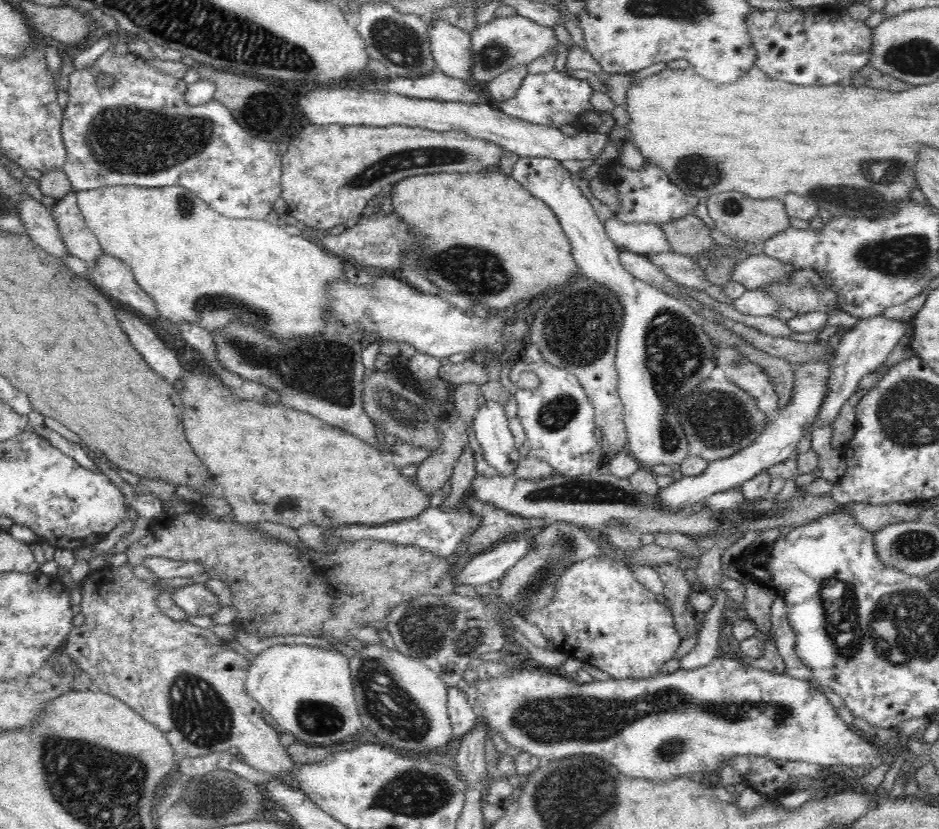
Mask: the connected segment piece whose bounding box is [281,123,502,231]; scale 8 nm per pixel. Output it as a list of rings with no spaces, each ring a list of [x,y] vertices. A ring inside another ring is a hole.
[[[308,123],[282,154],[283,172],[281,197],[287,204],[288,214],[311,229],[328,231],[344,225],[346,220],[360,216],[367,202],[382,189],[388,189],[399,180],[418,175],[434,175],[440,172],[466,173],[488,171],[498,167],[502,150],[485,140],[473,139],[461,132],[434,132],[424,128],[402,125],[388,127],[341,124]]]

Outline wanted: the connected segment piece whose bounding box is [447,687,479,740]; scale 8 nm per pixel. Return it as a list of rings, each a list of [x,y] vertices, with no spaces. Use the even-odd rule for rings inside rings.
[[[459,687],[448,688],[447,707],[449,717],[451,718],[451,725],[453,726],[453,736],[461,740],[476,726],[479,718],[469,708],[465,696],[461,693]]]

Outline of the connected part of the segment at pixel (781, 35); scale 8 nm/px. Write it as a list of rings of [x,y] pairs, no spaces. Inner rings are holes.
[[[813,6],[785,10],[755,10],[749,21],[752,41],[758,49],[756,66],[764,70],[771,77],[797,84],[798,86],[828,86],[838,84],[846,76],[853,76],[872,58],[872,40],[874,32],[864,20],[853,18],[847,14],[846,8],[837,6]]]

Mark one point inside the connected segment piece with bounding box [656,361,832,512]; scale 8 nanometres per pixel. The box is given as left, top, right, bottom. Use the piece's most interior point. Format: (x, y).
(776, 444)

